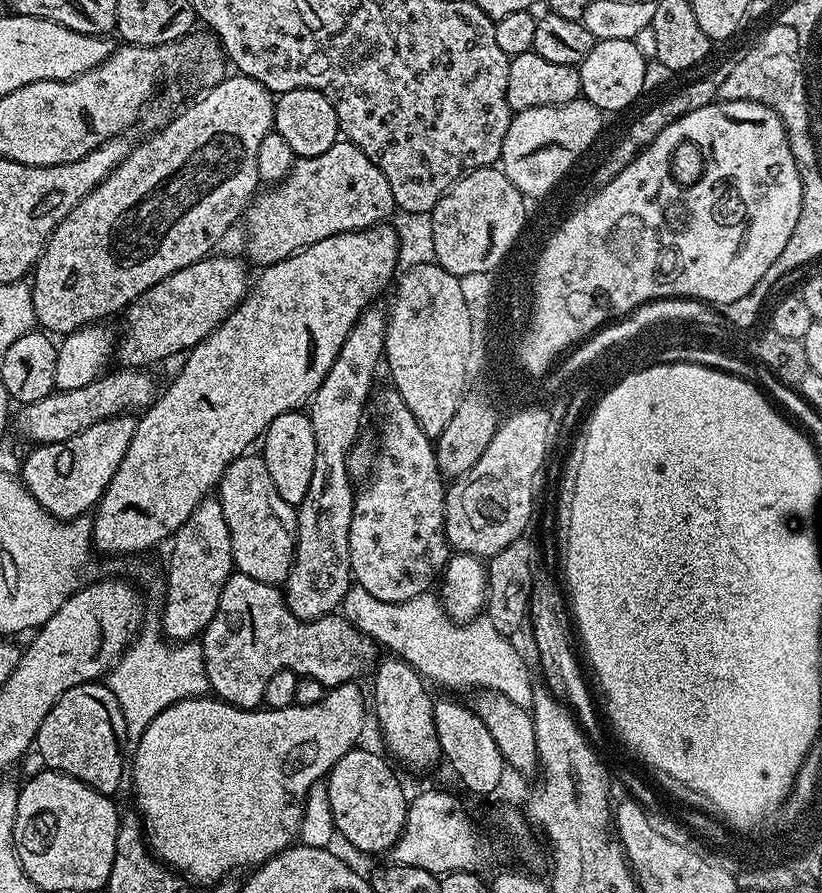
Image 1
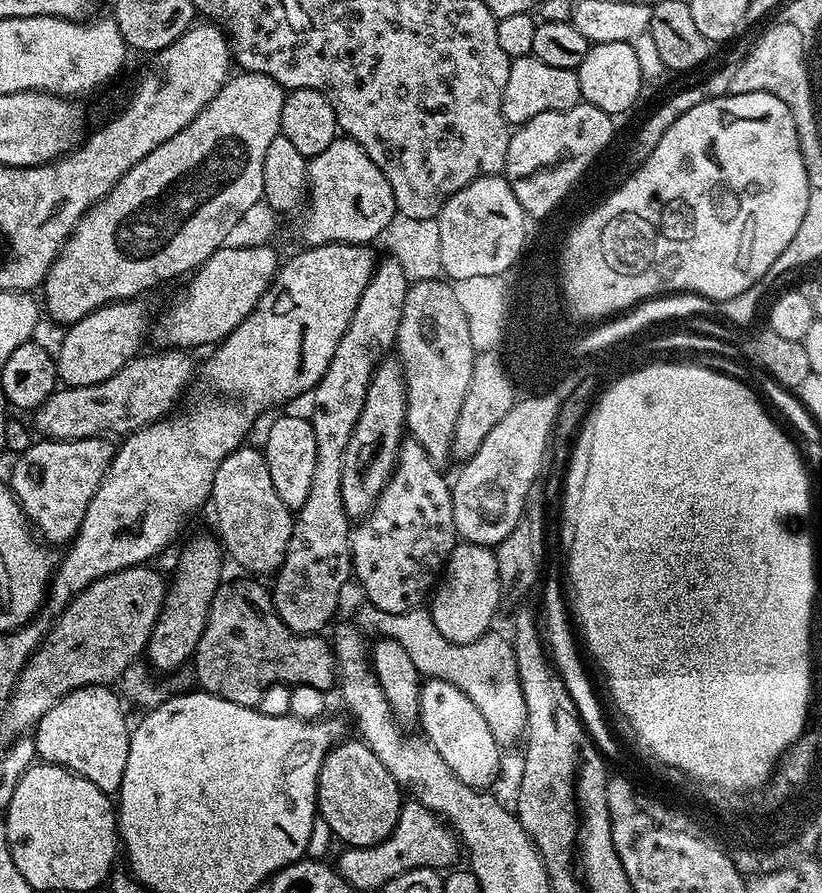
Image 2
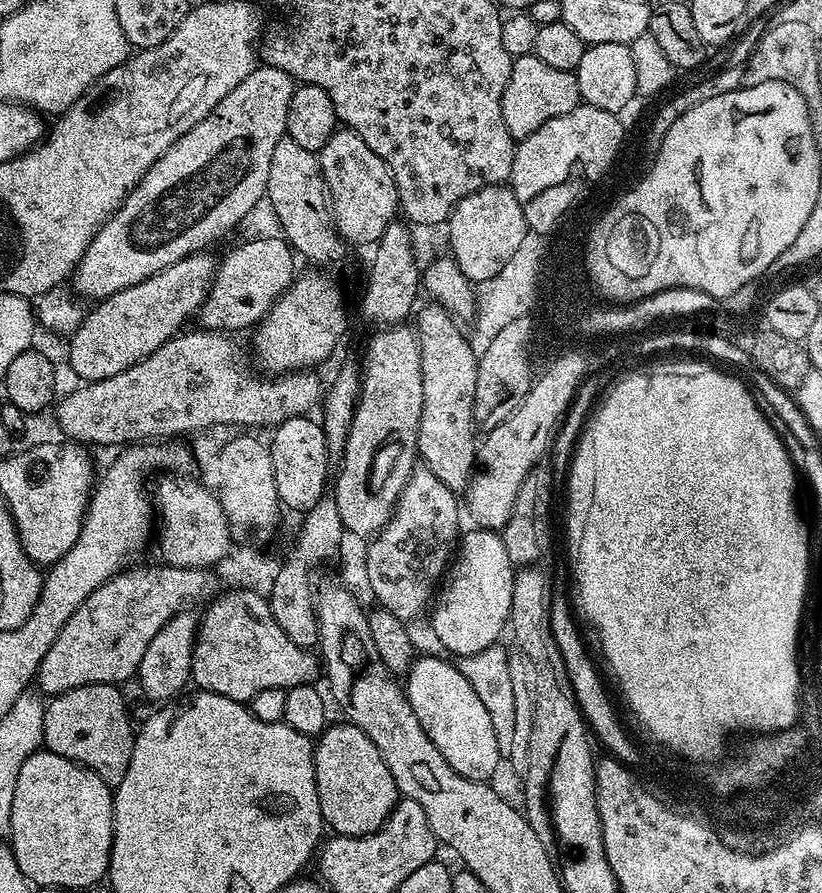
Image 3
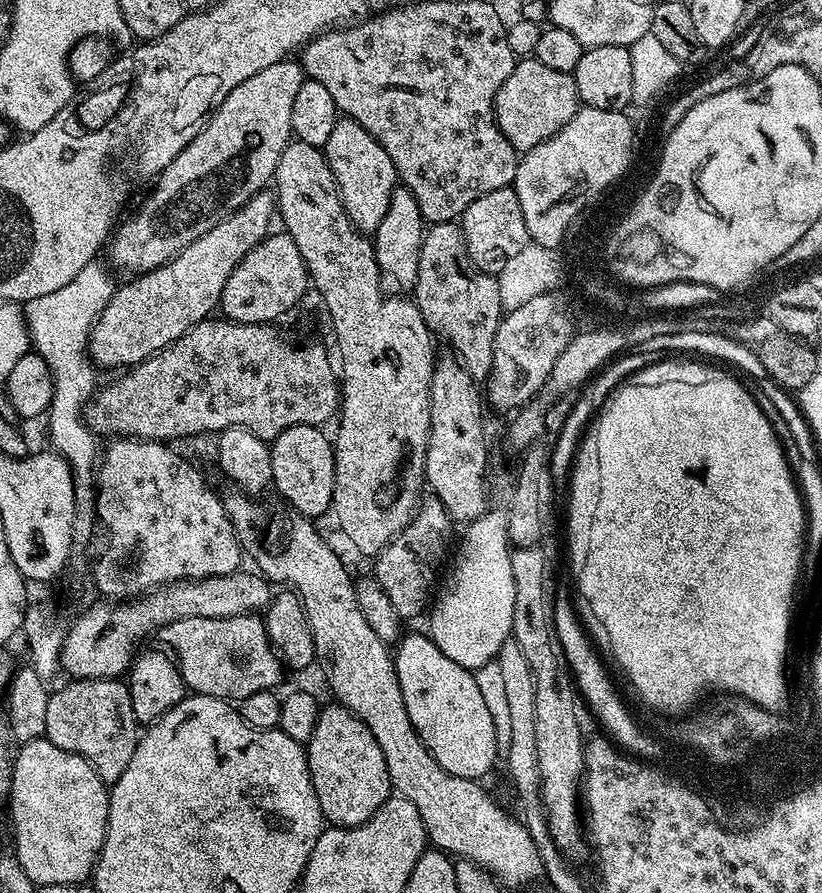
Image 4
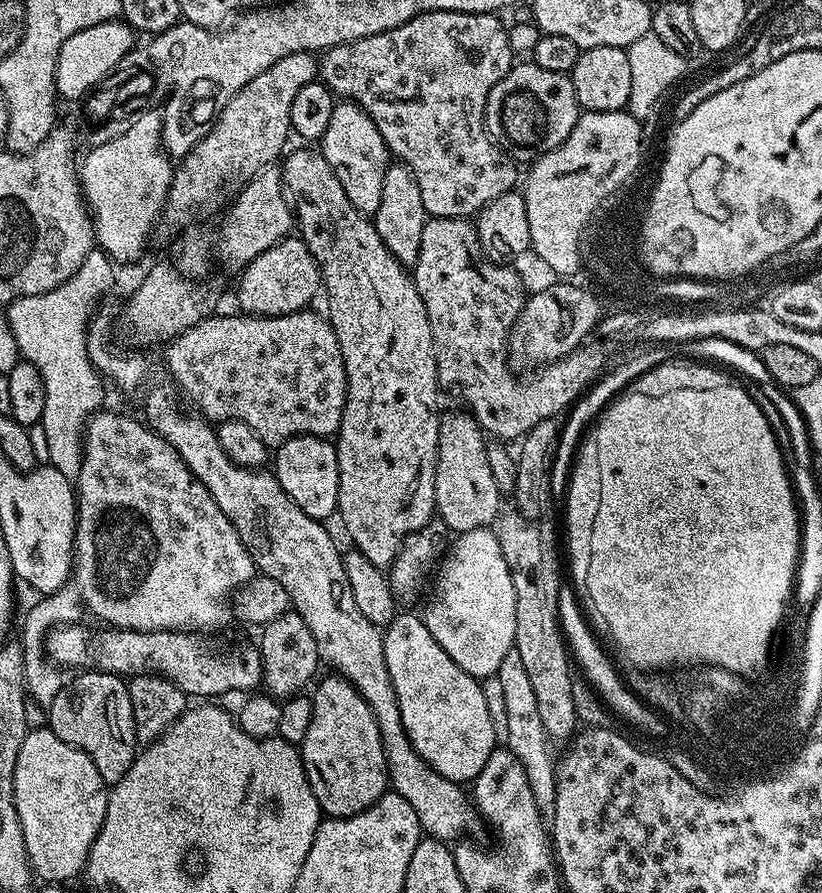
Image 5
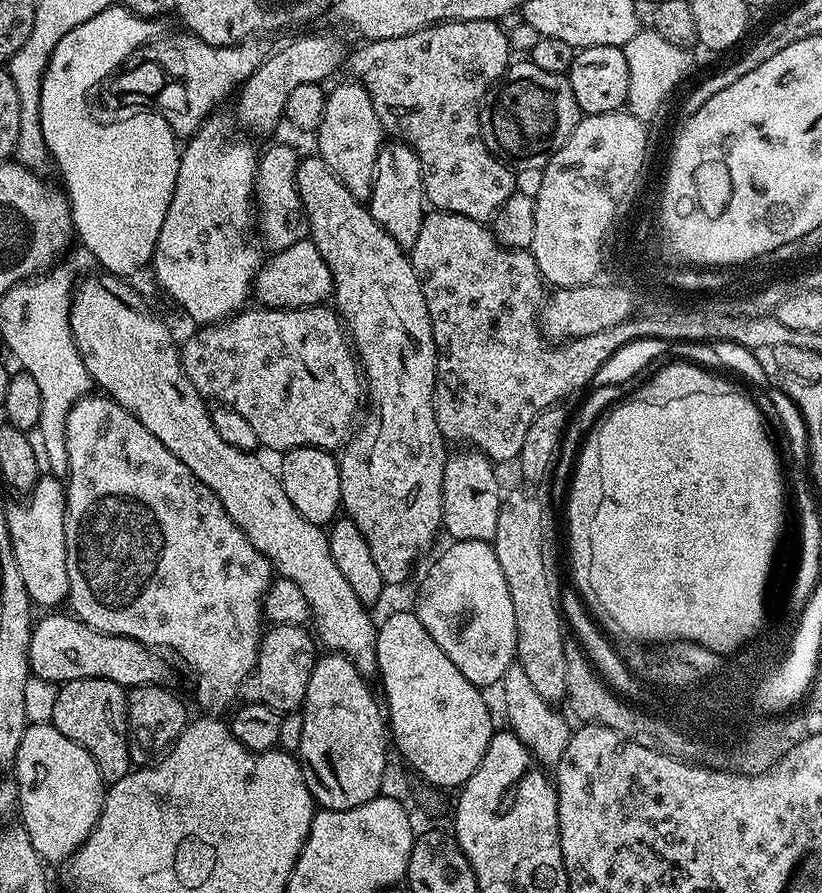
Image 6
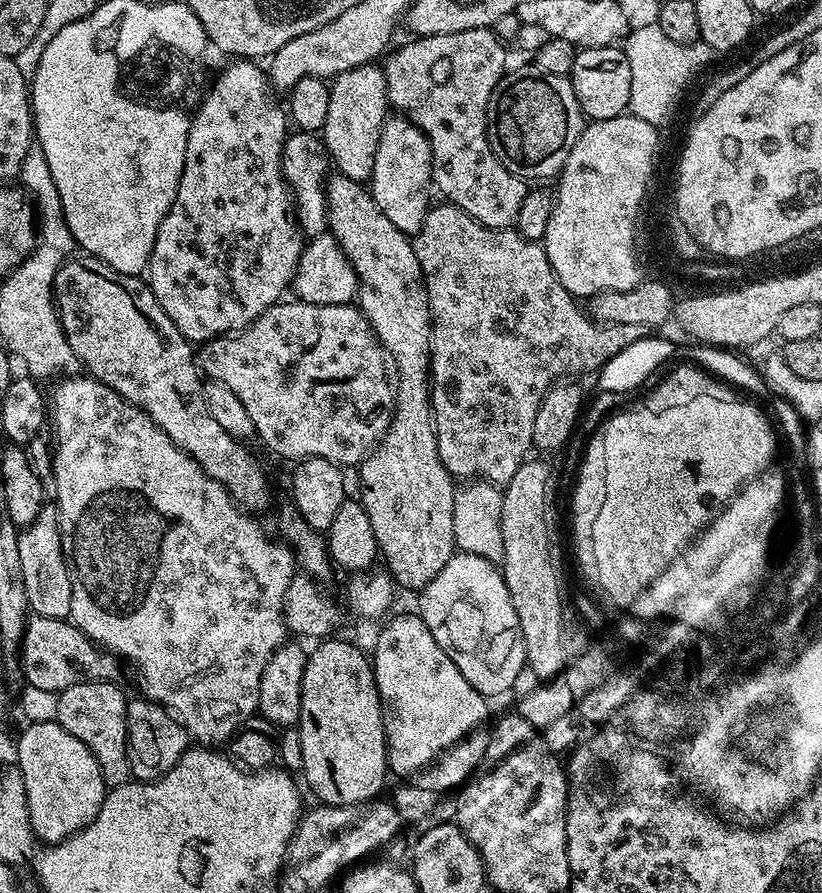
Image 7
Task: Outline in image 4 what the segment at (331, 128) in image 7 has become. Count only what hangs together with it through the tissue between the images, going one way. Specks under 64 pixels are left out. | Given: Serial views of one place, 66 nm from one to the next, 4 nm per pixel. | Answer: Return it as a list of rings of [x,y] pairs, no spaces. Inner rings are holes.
[[[347,118],[337,119],[330,138],[322,149],[328,159],[330,170],[340,190],[340,200],[344,204],[346,214],[359,232],[375,233],[378,222],[386,215],[386,206],[390,206],[390,194],[398,186],[398,177],[394,162],[390,162],[390,154],[382,150],[382,146],[358,122]]]

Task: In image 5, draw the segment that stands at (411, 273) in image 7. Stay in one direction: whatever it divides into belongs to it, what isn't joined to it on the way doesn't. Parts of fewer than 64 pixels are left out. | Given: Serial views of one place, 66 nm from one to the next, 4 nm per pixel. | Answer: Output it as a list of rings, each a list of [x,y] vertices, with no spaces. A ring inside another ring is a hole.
[[[300,146],[292,153],[289,151],[282,160],[282,175],[287,195],[294,209],[294,224],[298,229],[300,239],[306,242],[314,262],[320,267],[323,295],[328,295],[328,312],[326,319],[331,324],[334,334],[338,338],[338,346],[342,350],[342,362],[346,370],[348,383],[348,397],[342,414],[340,431],[334,443],[338,454],[338,502],[336,510],[338,520],[344,523],[348,536],[352,539],[351,547],[366,556],[374,566],[387,570],[391,568],[394,558],[400,552],[404,540],[410,534],[422,530],[436,516],[436,499],[434,498],[434,474],[436,473],[436,455],[438,454],[438,434],[440,433],[440,396],[436,379],[436,347],[430,334],[430,318],[426,318],[426,306],[422,306],[422,298],[416,289],[416,281],[410,275],[405,265],[399,264],[386,250],[382,238],[378,234],[375,223],[364,213],[357,210],[354,202],[346,198],[346,190],[342,190],[342,182],[338,182],[336,172],[326,162],[323,152],[312,146]]]

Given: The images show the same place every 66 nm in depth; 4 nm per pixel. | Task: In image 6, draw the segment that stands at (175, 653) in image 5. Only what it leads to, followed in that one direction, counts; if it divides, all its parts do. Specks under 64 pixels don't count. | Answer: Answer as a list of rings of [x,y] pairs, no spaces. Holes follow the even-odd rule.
[[[60,610],[37,619],[32,625],[32,637],[30,638],[30,672],[31,675],[45,679],[46,682],[57,686],[68,683],[69,680],[81,680],[82,678],[102,678],[115,684],[121,684],[124,689],[142,688],[145,686],[164,686],[169,683],[172,676],[172,668],[163,660],[161,653],[155,648],[138,642],[134,638],[125,636],[111,636],[105,632],[94,630],[89,624],[84,624],[76,619],[75,615],[63,616]]]

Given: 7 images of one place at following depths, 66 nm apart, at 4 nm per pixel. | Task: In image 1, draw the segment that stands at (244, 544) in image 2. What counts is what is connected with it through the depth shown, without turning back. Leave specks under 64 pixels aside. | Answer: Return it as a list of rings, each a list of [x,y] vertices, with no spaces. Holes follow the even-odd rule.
[[[252,455],[239,456],[224,471],[218,485],[218,499],[230,530],[235,571],[258,582],[280,586],[288,577],[296,554],[296,508],[278,494],[263,459]]]

